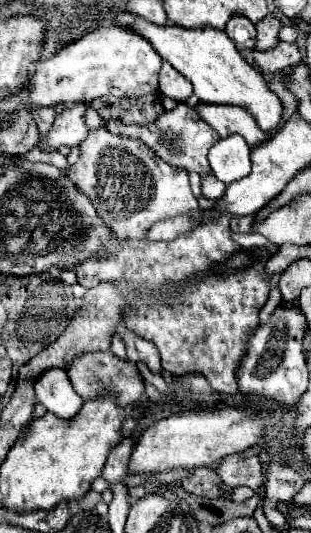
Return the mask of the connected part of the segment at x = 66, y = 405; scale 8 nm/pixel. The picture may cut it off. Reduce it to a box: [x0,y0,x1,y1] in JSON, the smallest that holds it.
[34,367,82,419]

